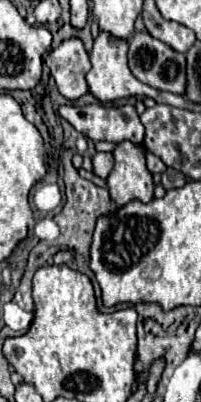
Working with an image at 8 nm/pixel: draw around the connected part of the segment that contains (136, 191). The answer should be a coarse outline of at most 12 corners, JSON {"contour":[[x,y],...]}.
{"contour":[[121,141],[107,177],[121,207],[153,199],[145,147]]}

